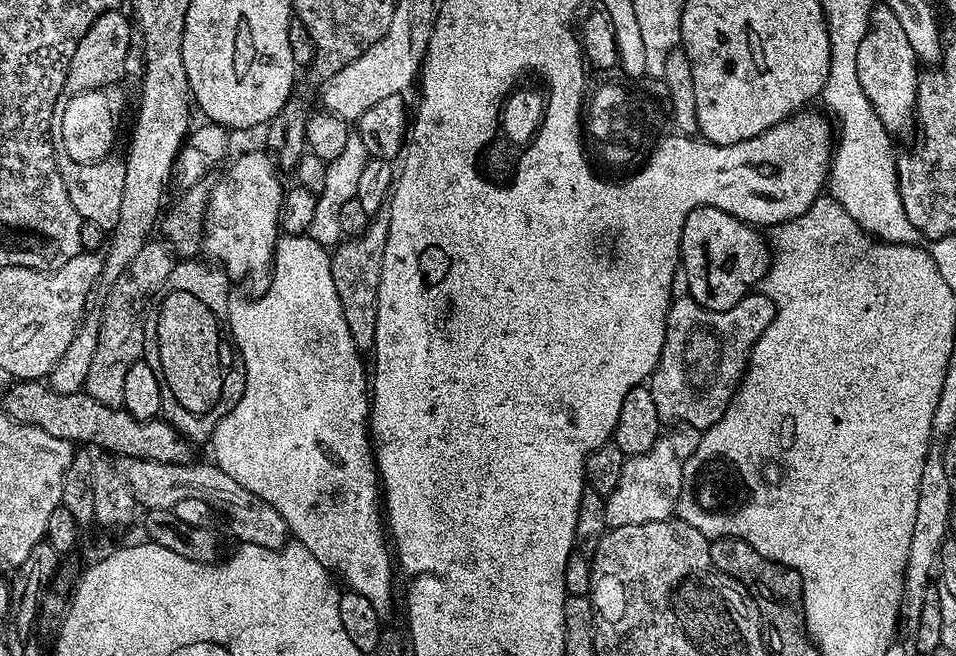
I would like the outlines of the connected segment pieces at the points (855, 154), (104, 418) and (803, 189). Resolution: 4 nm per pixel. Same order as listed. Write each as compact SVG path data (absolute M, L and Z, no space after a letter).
M884 127L880 130L872 130L872 132L848 132L848 136L840 136L838 140L838 145L836 148L836 167L838 166L838 184L834 185L832 190L835 196L838 198L837 203L844 208L852 218L854 218L860 224L860 227L866 232L882 239L886 242L902 242L907 239L906 230L913 229L913 223L909 219L905 212L904 198L902 191L902 174L900 171L900 164L894 149L894 142L892 138L888 135L888 132Z
M18 382L9 389L6 399L6 411L12 419L24 424L36 424L47 433L69 442L77 442L81 437L103 437L100 446L107 451L121 452L124 458L150 459L172 464L188 464L193 459L187 443L164 420L158 418L149 422L136 421L123 408L106 408L94 402L83 390L60 397L43 383Z
M800 110L791 118L778 122L770 130L737 144L722 144L711 149L716 159L716 200L725 212L736 216L749 226L772 224L779 226L795 221L805 212L813 211L816 199L828 176L828 163L834 160L834 140L828 137L828 124L812 112Z

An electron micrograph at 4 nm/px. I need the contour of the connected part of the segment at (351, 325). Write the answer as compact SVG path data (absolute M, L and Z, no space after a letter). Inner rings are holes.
M376 218L371 221L363 238L348 238L348 241L345 239L335 249L337 252L331 253L334 288L338 290L348 329L360 350L371 349L376 342L376 299L380 285L380 263L384 257L387 237L387 219Z

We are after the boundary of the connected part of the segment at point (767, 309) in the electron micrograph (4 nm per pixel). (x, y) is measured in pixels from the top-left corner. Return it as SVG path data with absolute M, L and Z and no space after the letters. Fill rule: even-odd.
M680 294L668 306L666 318L666 338L662 346L662 354L656 363L650 377L650 387L654 394L654 406L661 417L674 416L677 421L686 421L694 428L707 430L720 421L722 414L732 401L732 395L740 386L744 370L748 367L748 354L756 345L756 340L764 333L766 326L776 313L776 307L763 294L749 294L738 301L736 305L725 312L706 310L687 294Z

